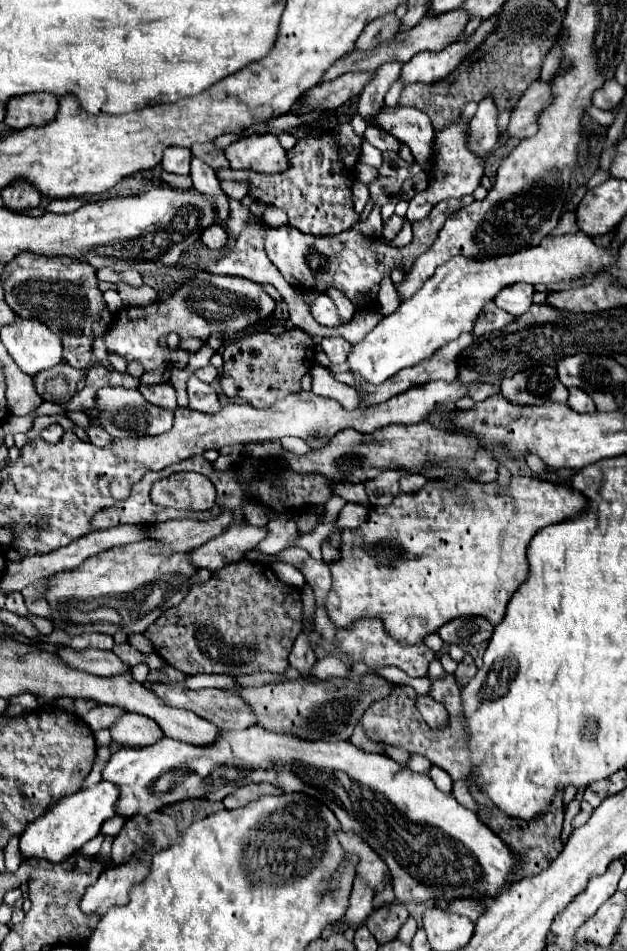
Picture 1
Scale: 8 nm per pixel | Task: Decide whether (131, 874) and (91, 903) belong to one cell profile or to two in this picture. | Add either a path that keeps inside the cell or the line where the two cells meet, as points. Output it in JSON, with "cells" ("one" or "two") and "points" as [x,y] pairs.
{"cells":"one","points":[[108,892]]}

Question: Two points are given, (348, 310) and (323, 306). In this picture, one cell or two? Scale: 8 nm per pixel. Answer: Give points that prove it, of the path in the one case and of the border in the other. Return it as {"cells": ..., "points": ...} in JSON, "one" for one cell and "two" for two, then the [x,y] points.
{"cells":"two","points":[[326,294],[328,294],[328,296],[333,300],[333,303],[335,303],[335,305],[337,306],[339,317],[341,318],[341,321],[344,322]]}

